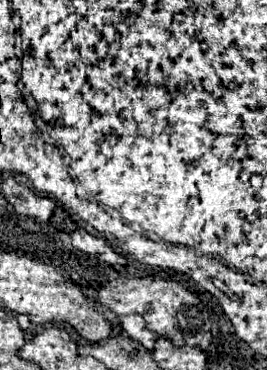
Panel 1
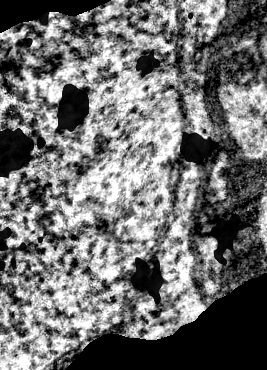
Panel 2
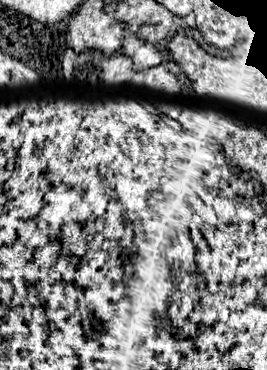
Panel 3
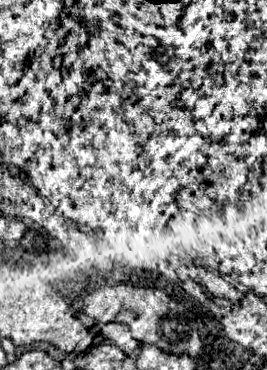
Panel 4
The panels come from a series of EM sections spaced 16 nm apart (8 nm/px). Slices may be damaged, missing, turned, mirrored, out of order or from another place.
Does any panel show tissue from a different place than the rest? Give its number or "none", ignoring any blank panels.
none

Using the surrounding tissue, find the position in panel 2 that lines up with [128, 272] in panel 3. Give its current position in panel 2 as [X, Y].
[30, 200]

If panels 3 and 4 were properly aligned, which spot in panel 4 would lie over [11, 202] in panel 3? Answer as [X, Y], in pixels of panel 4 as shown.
[238, 156]

